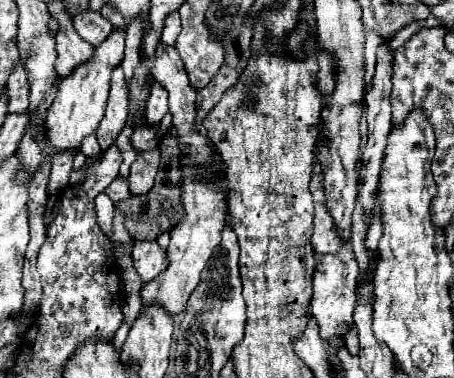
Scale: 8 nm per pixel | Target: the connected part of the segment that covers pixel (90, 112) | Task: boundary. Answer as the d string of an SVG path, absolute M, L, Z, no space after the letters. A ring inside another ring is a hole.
M112 29L106 41L94 49L94 55L90 61L78 65L76 69L72 69L68 77L60 79L54 103L50 105L46 113L46 131L56 151L80 149L80 141L86 135L96 131L98 123L102 121L102 113L104 113L104 105L106 105L108 89L110 89L110 75L124 59L124 39L126 39L124 29Z

